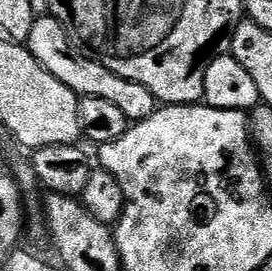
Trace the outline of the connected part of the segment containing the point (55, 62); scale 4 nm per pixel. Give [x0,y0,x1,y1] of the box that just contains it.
[25,16,157,123]

